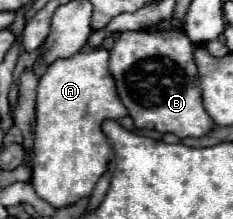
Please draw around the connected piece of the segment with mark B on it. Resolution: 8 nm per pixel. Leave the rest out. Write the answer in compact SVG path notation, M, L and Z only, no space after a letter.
M183 29L125 31L111 49L109 69L115 77L119 97L139 129L155 129L183 137L203 137L213 129L197 83L197 67L193 55L197 45L185 37Z

